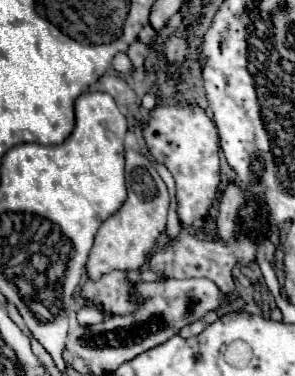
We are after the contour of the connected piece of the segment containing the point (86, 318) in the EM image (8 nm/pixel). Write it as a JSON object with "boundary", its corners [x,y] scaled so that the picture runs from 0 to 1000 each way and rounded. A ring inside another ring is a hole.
{"boundary":[[[285,809],[278,819],[271,819],[271,830],[264,830],[264,856],[278,862],[278,867],[292,867],[292,862],[325,862],[325,856],[346,856],[346,851],[359,851],[366,840],[332,819],[332,814],[319,814],[319,809]]]}

